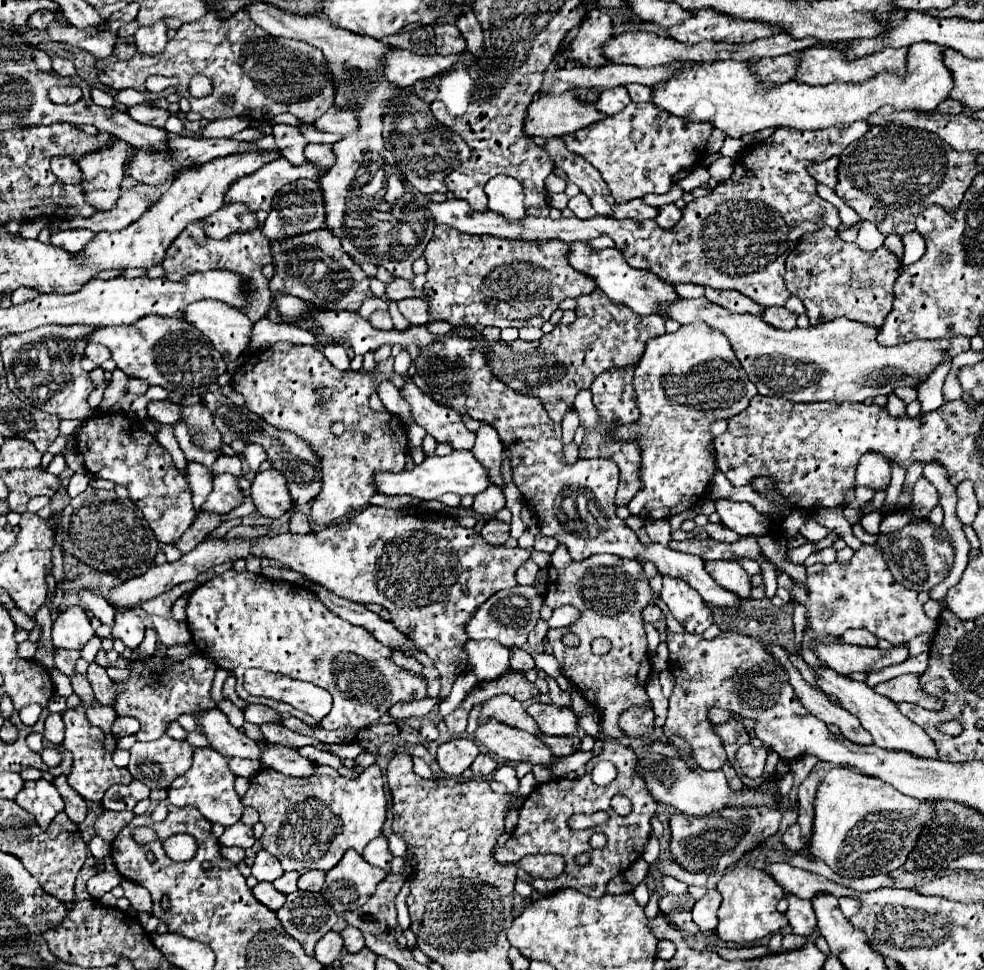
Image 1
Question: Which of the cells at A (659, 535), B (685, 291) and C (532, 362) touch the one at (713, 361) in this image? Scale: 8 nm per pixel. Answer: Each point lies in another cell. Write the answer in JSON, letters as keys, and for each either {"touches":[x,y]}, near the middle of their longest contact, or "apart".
{"A":{"touches":[656,518]},"B":"apart","C":{"touches":[644,347]}}

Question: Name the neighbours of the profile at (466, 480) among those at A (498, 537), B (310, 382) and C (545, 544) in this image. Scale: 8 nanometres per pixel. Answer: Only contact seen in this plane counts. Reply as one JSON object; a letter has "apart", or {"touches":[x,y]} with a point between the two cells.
{"A":"apart","B":{"touches":[384,471]},"C":"apart"}

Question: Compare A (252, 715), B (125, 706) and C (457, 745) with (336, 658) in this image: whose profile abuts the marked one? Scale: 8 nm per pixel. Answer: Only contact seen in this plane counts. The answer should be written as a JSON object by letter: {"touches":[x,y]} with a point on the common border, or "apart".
{"A":{"touches":[265,705]},"B":{"touches":[206,658]},"C":"apart"}

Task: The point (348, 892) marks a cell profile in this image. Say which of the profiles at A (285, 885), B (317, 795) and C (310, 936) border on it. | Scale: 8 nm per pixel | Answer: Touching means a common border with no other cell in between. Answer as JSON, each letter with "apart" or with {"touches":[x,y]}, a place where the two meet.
{"A":"apart","B":{"touches":[343,855]},"C":{"touches":[328,903]}}

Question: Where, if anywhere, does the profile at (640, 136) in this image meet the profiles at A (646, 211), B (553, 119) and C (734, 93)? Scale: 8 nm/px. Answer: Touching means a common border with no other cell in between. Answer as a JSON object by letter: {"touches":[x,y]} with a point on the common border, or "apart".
{"A":{"touches":[627,202]},"B":{"touches":[585,126]},"C":{"touches":[677,115]}}

